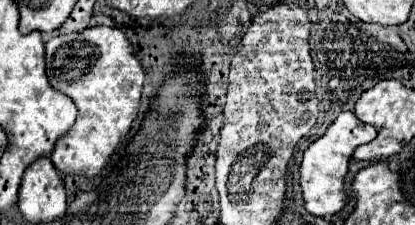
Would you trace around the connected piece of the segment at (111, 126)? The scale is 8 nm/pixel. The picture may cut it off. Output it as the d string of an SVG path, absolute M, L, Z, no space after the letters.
M93 26L83 32L55 36L45 44L45 58L49 84L67 94L79 108L77 122L55 146L51 162L63 176L71 174L93 180L106 170L113 152L139 114L145 70L129 38L119 28L109 26Z

